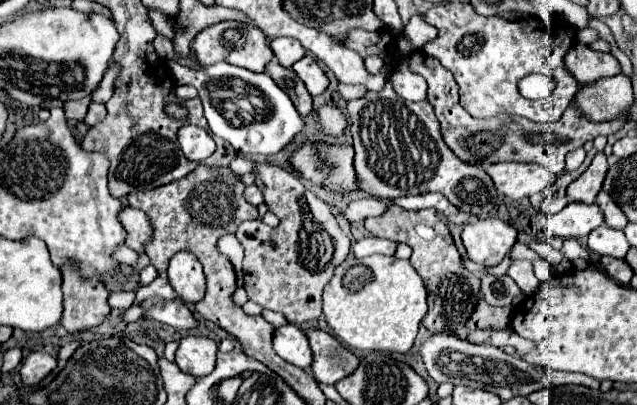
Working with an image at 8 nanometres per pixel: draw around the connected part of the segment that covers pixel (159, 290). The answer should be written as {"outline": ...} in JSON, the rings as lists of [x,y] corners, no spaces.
{"outline":[[[156,278],[156,280],[154,280],[154,282],[150,282],[148,286],[142,286],[142,288],[138,288],[134,304],[140,304],[140,302],[142,302],[144,298],[148,298],[148,296],[176,298],[176,294],[172,292],[172,286],[170,286],[170,282],[168,282],[168,280],[164,280],[164,278]]]}

